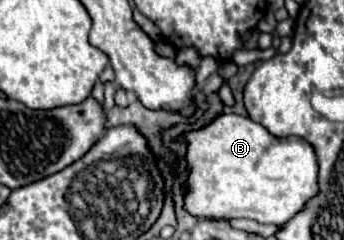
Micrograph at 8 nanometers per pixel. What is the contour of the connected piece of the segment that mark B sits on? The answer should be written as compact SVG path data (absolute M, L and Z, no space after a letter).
M219 114L211 124L183 134L187 144L187 192L185 210L195 218L231 220L249 218L261 224L283 224L293 218L303 204L317 194L317 158L313 148L297 136L275 138L265 126L239 114Z

